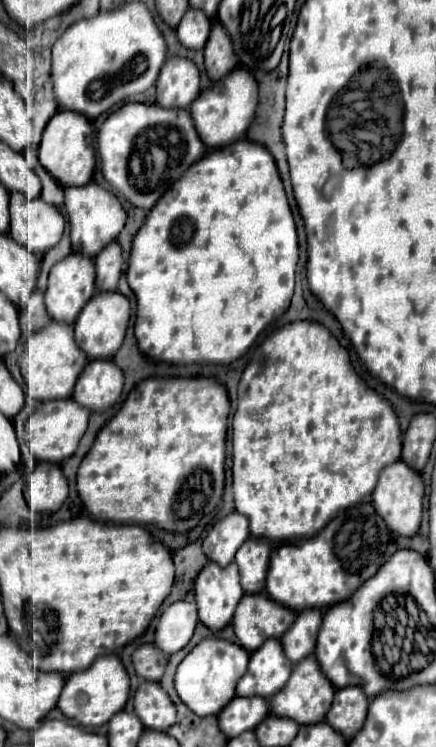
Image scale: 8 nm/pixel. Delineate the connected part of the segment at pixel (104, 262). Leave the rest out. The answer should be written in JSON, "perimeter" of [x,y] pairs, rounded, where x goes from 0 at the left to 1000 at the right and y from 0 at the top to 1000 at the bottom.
{"perimeter":[[[257,321],[234,337],[216,345],[220,351],[220,386],[225,388],[266,388],[271,375],[280,369],[280,329],[271,321]]]}

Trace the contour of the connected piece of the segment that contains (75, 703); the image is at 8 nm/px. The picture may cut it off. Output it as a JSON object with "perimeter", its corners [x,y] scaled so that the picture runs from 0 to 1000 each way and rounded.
{"perimeter":[[[248,876],[248,878],[229,878],[225,884],[216,884],[206,894],[188,900],[170,900],[151,908],[147,924],[133,937],[133,948],[142,950],[151,961],[165,961],[188,972],[234,972],[271,950],[289,945],[294,929],[298,929],[294,900],[266,876]]]}

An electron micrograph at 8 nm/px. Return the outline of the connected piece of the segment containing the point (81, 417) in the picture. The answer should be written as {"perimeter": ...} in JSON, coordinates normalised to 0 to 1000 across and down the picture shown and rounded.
{"perimeter":[[[165,533],[96,538],[96,544],[87,549],[78,549],[60,565],[69,608],[87,618],[119,618],[119,621],[147,618],[151,613],[161,613],[174,605],[179,592],[197,578],[202,557],[206,557],[206,552],[197,552],[197,546],[188,546],[183,541],[170,541]]]}

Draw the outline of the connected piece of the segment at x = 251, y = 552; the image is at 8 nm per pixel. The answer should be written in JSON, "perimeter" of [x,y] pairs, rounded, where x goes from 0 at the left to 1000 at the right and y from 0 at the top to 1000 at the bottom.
{"perimeter":[[[564,723],[541,739],[541,755],[564,795],[596,795],[610,784],[610,760],[624,728],[610,723]]]}

